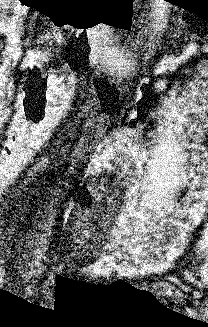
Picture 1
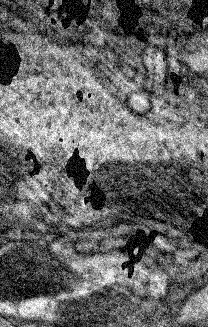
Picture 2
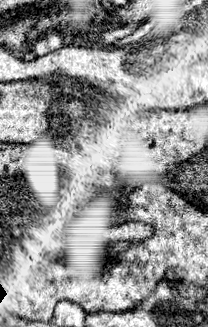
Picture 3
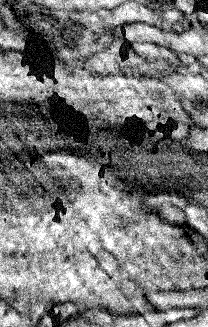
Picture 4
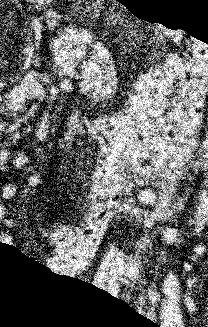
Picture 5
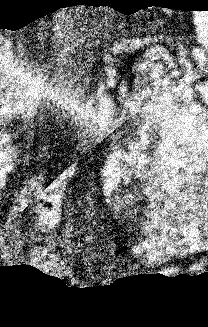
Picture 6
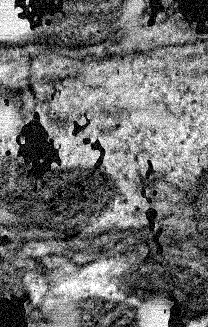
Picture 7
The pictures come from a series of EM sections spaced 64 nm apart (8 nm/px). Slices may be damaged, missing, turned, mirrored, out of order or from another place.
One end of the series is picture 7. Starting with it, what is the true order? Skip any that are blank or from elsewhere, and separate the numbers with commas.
7, 2, 5, 3, 6, 1, 4

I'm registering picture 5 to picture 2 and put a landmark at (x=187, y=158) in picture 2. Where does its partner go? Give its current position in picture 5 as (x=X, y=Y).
(x=90, y=221)

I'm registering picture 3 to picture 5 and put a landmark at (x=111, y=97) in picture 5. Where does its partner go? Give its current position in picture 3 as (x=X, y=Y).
(x=151, y=190)

